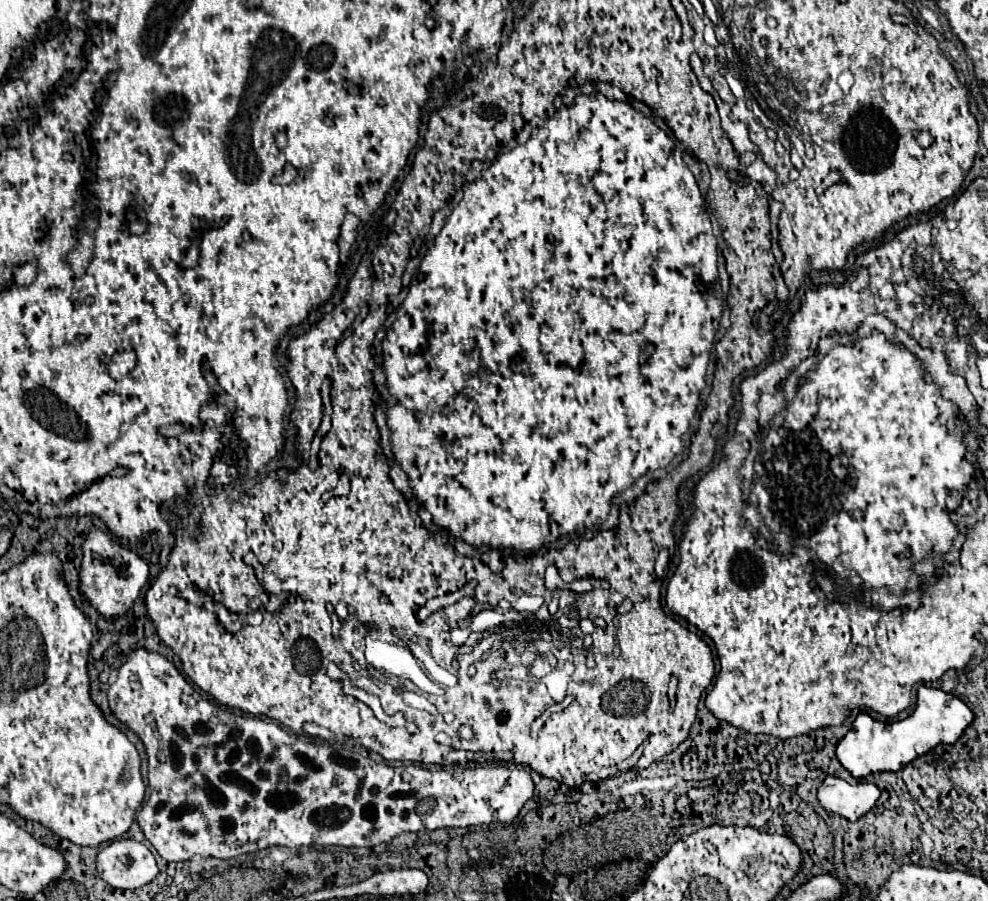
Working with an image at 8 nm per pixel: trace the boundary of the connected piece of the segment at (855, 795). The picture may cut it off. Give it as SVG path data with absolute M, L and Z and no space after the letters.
M826 777L818 789L820 805L834 815L856 821L866 815L878 801L880 789L874 783L850 785L840 777Z

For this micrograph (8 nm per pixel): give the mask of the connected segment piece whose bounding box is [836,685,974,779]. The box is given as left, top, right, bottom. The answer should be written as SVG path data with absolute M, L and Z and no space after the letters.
M922 685L918 689L918 705L914 713L902 721L882 723L872 719L868 713L858 713L852 729L836 745L836 757L856 779L880 771L900 771L912 759L930 753L940 743L956 743L972 719L972 711L958 697Z

